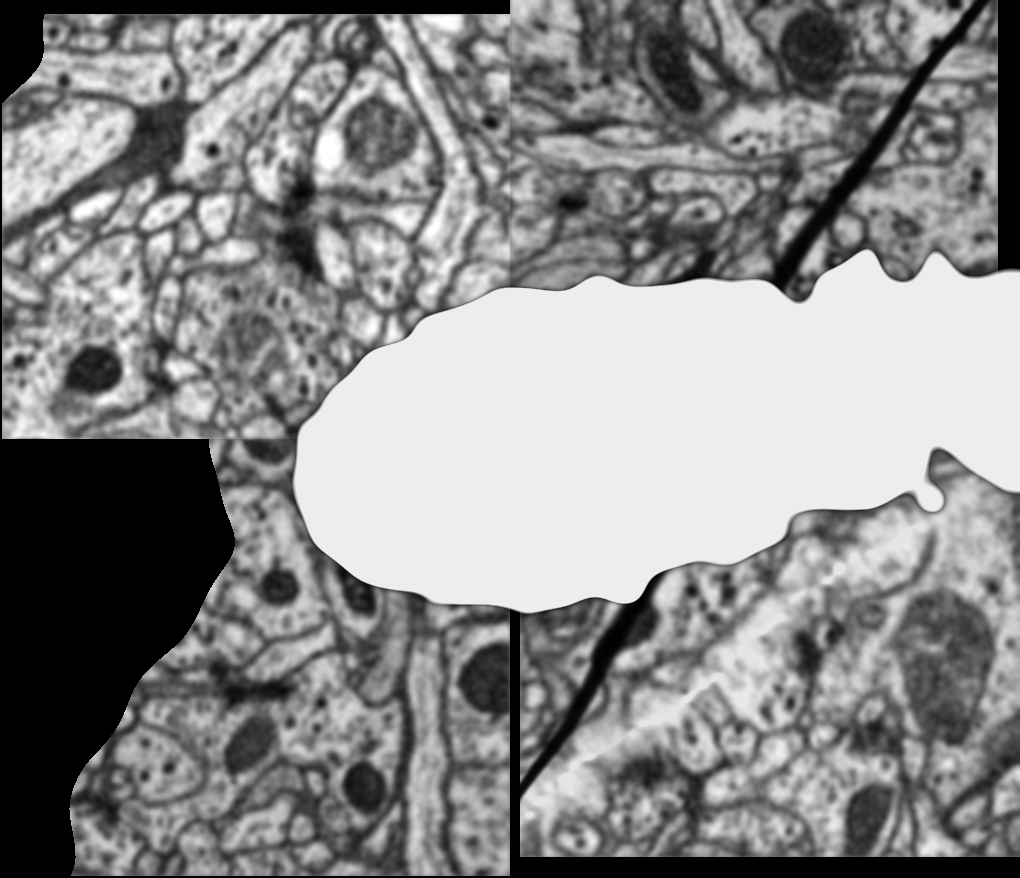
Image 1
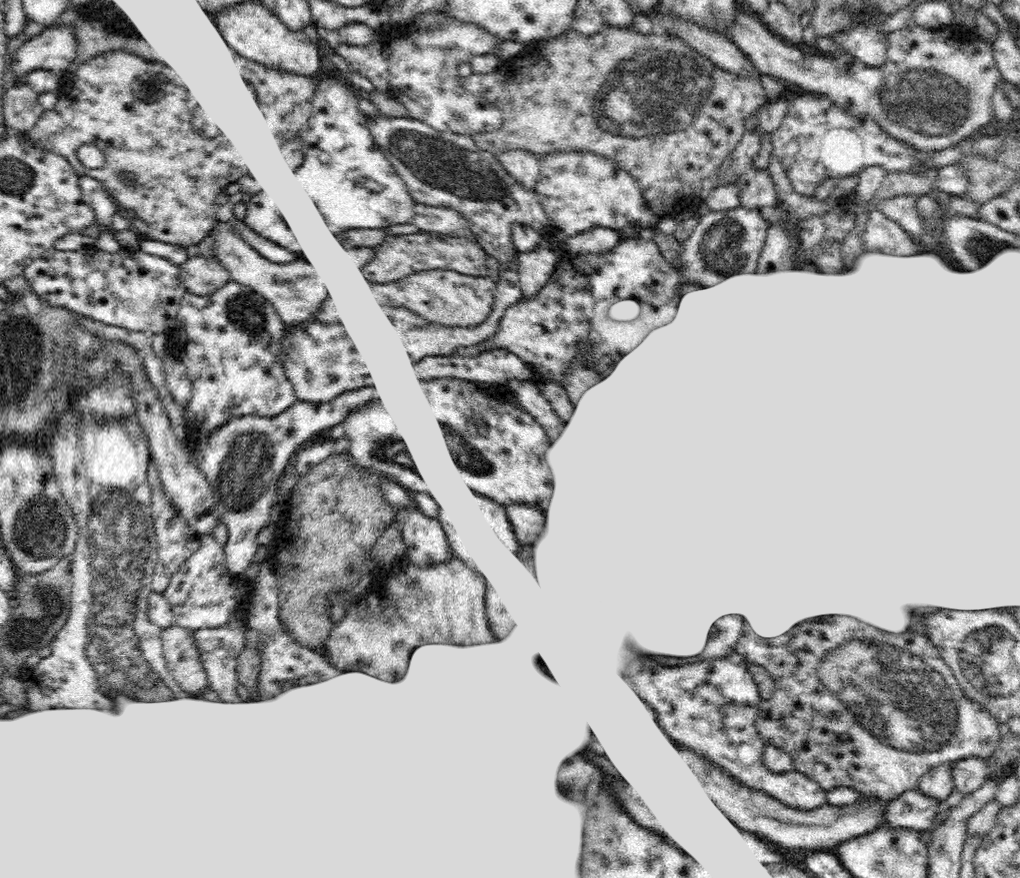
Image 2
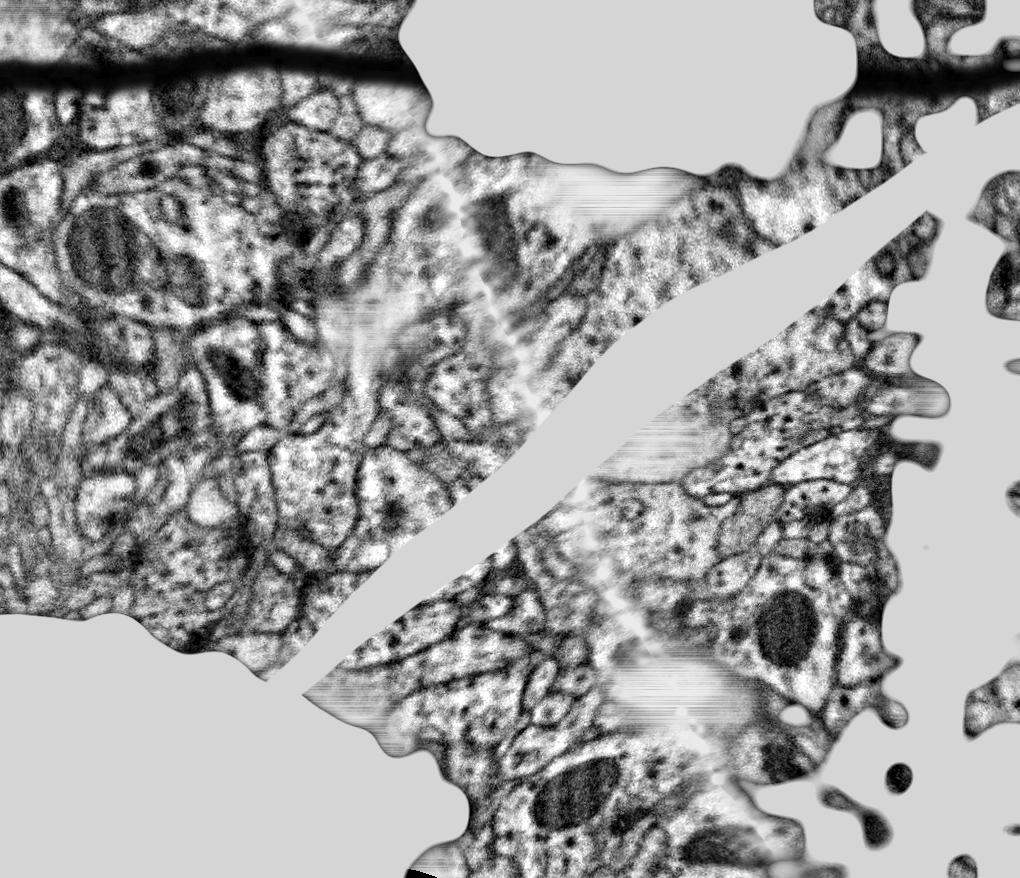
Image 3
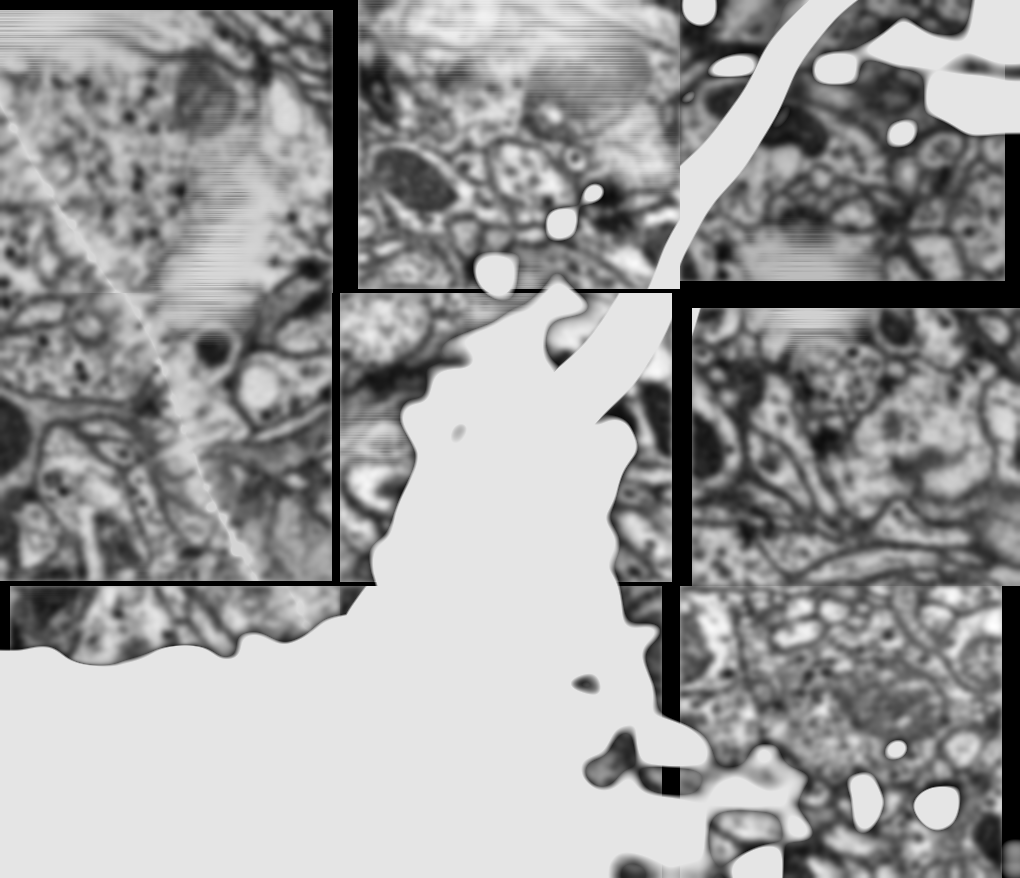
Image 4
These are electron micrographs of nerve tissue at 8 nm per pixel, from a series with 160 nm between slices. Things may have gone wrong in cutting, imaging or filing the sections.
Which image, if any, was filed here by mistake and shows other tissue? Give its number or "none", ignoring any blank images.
none

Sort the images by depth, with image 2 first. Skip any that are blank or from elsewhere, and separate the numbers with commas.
2, 4, 1, 3

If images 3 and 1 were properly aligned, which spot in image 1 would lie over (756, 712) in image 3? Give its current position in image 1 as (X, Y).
(407, 665)

